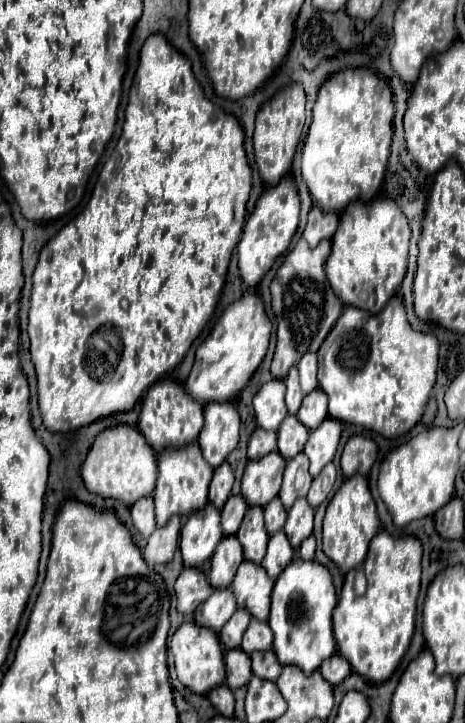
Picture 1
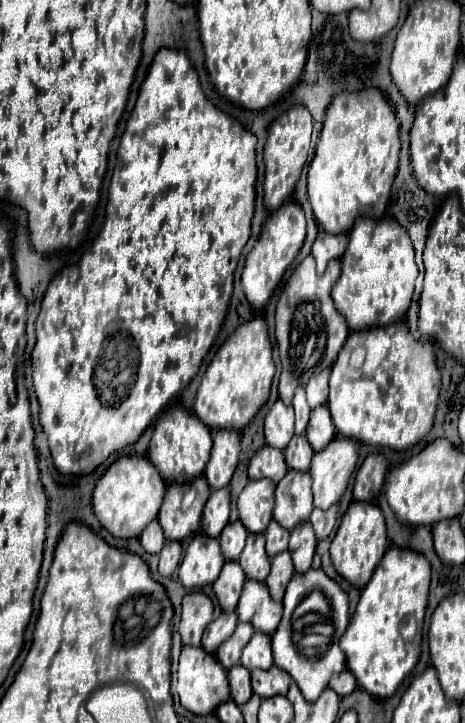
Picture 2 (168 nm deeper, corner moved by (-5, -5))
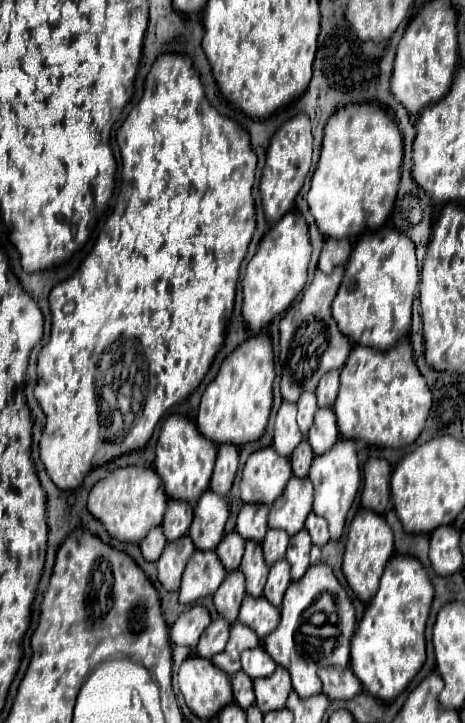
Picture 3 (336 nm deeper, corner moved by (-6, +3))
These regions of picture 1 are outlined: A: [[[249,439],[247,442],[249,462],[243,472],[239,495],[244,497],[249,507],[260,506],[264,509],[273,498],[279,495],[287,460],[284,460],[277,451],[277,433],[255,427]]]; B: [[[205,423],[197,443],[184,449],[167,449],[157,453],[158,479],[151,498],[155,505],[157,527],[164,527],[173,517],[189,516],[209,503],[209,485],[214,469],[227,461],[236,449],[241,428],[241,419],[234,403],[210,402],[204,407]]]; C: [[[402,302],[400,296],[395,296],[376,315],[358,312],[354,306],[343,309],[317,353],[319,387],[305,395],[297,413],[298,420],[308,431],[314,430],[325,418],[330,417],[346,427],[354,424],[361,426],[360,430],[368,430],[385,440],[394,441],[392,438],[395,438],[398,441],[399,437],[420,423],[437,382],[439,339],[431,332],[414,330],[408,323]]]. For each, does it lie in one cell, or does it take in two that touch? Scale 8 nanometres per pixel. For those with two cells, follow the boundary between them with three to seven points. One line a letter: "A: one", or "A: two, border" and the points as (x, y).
A: two, border (276, 451), (271, 451), (249, 461)
B: two, border (197, 443), (204, 460), (213, 469)
C: two, border (318, 387), (325, 393), (328, 416)

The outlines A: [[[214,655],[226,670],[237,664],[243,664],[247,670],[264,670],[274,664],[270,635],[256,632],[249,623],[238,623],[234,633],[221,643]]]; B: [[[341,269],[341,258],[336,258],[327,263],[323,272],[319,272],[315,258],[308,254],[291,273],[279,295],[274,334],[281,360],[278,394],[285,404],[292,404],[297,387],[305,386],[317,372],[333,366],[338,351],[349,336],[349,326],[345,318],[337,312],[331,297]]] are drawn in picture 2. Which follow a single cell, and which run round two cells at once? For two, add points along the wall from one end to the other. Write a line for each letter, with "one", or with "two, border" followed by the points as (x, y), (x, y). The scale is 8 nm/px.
A: two, border (255, 631), (242, 648), (239, 659), (240, 663)
B: one

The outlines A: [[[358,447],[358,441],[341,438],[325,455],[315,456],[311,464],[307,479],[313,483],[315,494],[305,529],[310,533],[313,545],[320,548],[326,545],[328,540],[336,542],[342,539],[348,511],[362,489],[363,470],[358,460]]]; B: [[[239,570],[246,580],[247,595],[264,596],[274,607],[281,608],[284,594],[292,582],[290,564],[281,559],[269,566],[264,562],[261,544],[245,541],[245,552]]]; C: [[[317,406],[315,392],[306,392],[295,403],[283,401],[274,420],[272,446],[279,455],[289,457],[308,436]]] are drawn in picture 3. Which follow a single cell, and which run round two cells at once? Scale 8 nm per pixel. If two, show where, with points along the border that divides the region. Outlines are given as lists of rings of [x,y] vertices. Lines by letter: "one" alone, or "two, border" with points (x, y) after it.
A: two, border (312, 512), (318, 514), (326, 521), (331, 539)
B: two, border (270, 566), (262, 589), (263, 595)
C: two, border (297, 404), (296, 422), (299, 431), (305, 437)

